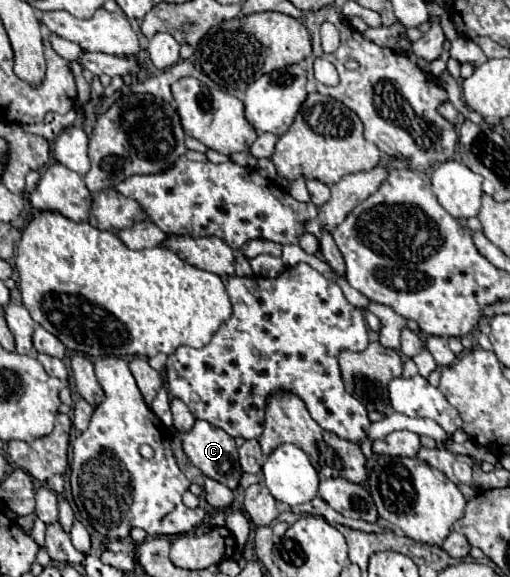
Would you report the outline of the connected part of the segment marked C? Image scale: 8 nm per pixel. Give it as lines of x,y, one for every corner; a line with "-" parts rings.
196,420
194,428
190,432
178,432
178,430
172,430
172,432
174,432
174,436
178,436
182,440
182,448
184,448
184,454
188,456
188,460
196,468
200,468
206,476
226,484
230,490
234,490
240,484
242,470
238,464
238,448
234,444
234,438
228,436
222,428
216,428
216,426
208,424
206,420

